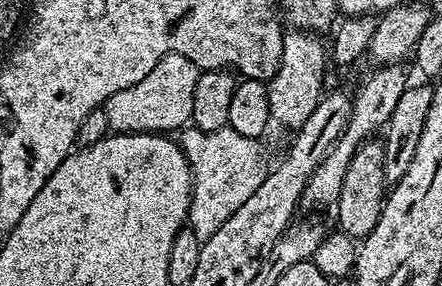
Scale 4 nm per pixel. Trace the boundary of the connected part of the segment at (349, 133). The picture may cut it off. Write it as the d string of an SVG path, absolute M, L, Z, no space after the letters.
M400 64L377 65L376 71L357 88L356 94L351 95L350 120L346 124L342 136L333 144L330 152L326 152L326 160L322 160L322 164L318 164L318 168L314 168L314 176L310 176L300 197L300 201L305 207L307 205L331 207L338 200L338 192L342 192L346 168L350 168L350 160L354 160L354 152L358 152L360 145L375 135L372 134L375 130L380 132L387 127L390 116L394 112L399 98L402 97L402 92L406 88L402 67L403 65Z

